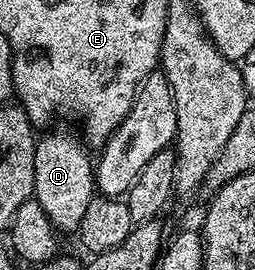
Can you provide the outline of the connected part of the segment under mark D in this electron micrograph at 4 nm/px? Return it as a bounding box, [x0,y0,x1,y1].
[32,130,96,233]

